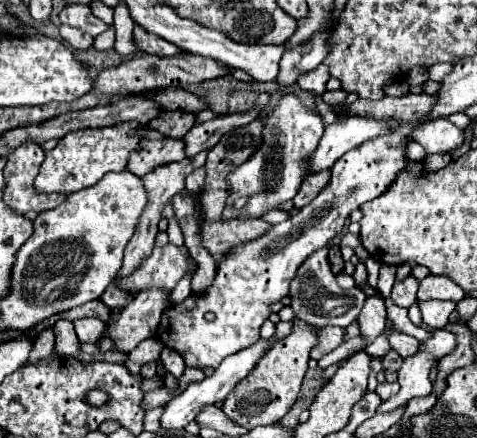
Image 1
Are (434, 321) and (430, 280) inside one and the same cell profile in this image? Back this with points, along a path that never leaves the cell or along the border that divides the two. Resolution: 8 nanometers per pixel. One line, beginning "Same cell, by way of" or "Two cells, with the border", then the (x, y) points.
Two cells, with the border (420, 302), (428, 300), (445, 300), (454, 301), (457, 304)

